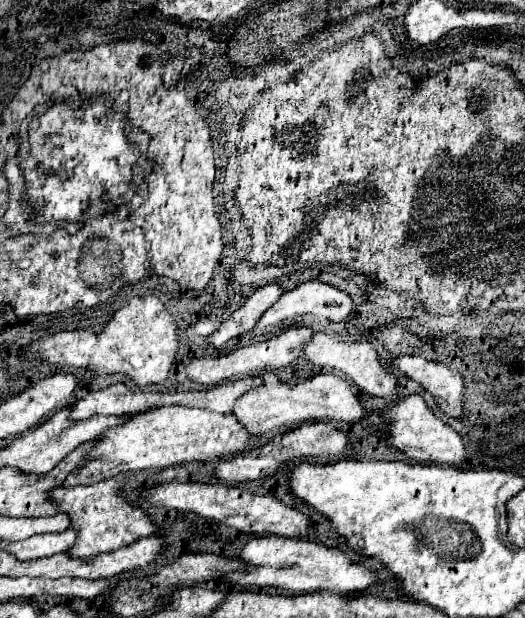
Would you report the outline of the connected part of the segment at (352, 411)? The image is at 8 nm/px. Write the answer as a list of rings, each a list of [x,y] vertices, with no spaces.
[[[264,370],[260,372],[264,386],[258,390],[252,390],[244,394],[234,406],[234,416],[252,432],[258,432],[262,436],[274,436],[274,430],[292,430],[296,426],[302,426],[310,420],[334,420],[334,422],[348,422],[358,424],[366,418],[366,410],[362,402],[352,394],[346,380],[342,380],[336,374],[316,374],[314,378],[308,378],[298,384],[286,384],[282,382],[274,372]]]

